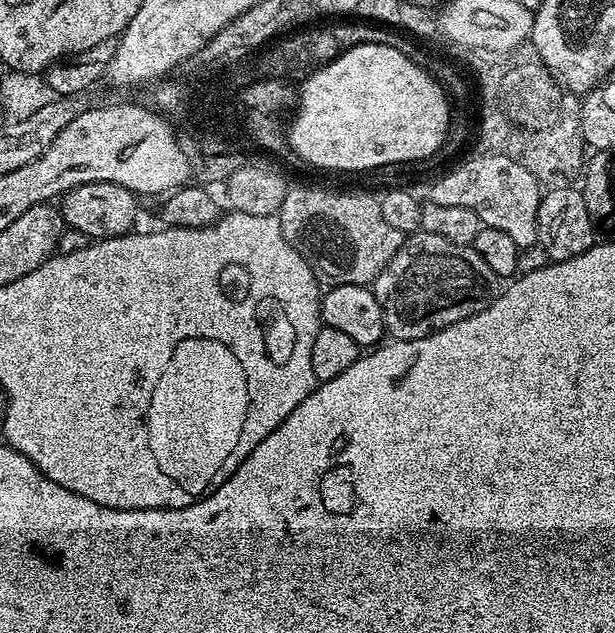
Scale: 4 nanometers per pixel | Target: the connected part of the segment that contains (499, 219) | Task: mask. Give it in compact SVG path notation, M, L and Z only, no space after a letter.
M476 154L472 160L456 166L447 172L431 188L430 203L437 206L465 206L465 210L473 210L485 228L502 230L509 234L517 246L528 248L538 244L537 210L541 195L541 180L529 170L515 162L513 158Z

